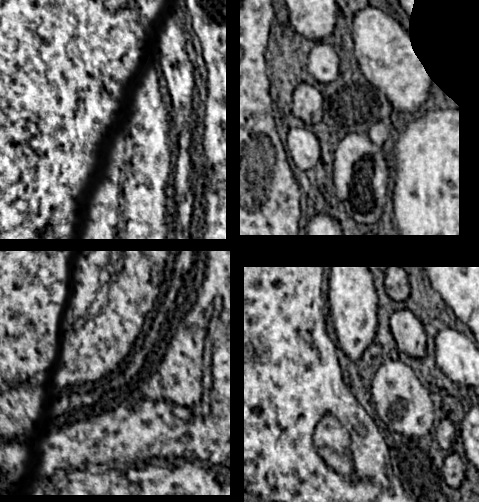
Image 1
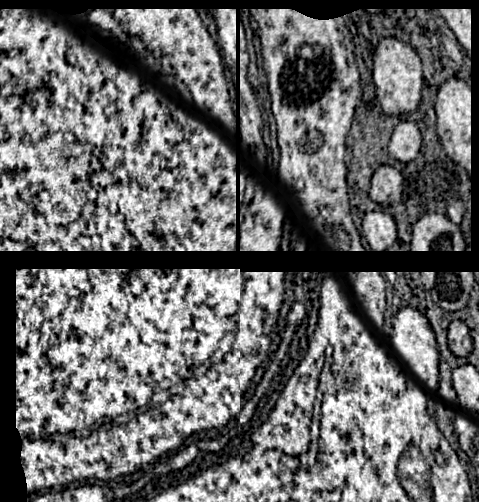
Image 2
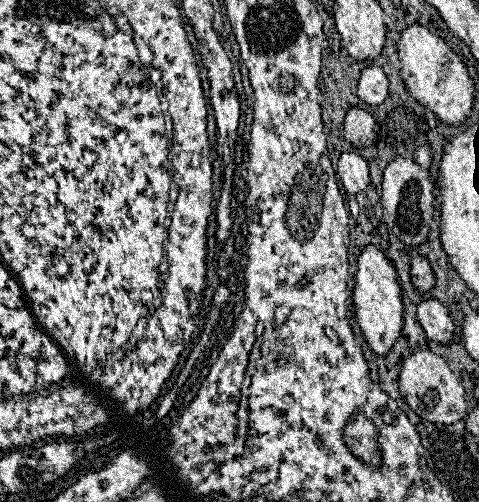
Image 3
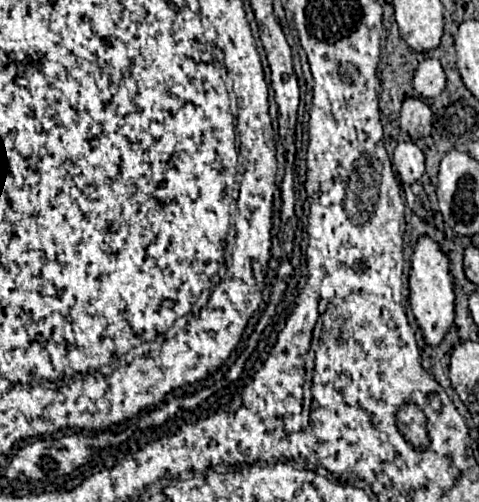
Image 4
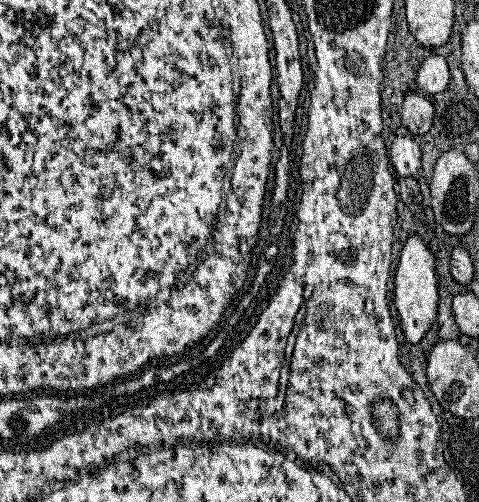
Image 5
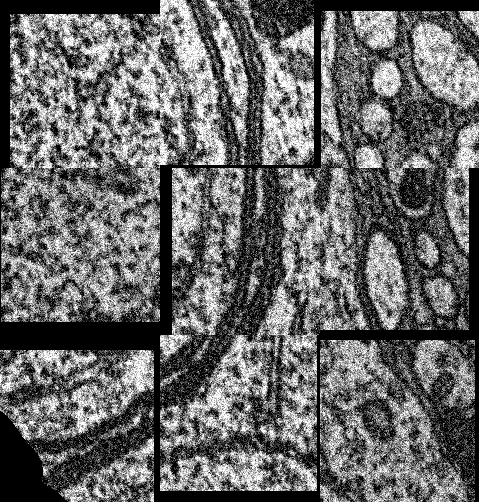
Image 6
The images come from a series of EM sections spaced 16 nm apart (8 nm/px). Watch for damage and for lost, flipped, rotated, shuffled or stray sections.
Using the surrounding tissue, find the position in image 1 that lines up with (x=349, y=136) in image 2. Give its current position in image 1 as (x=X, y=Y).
(x=267, y=52)

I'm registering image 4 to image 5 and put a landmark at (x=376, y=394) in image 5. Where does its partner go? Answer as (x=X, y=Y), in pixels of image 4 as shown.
(x=400, y=401)

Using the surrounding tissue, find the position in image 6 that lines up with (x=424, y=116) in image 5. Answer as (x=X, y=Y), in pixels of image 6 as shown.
(x=383, y=122)

